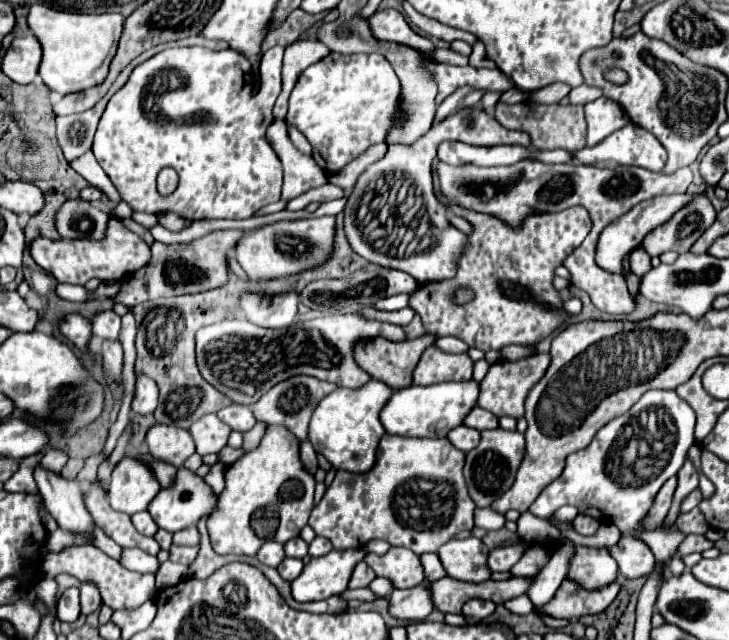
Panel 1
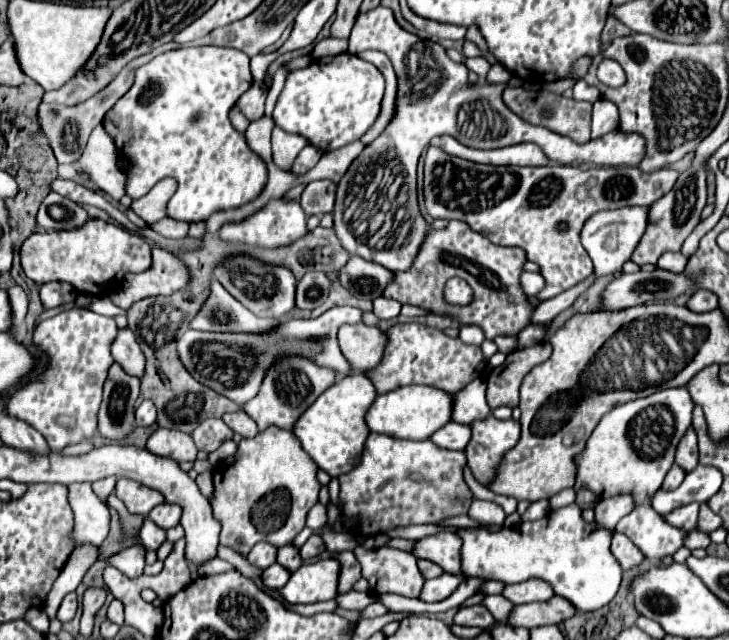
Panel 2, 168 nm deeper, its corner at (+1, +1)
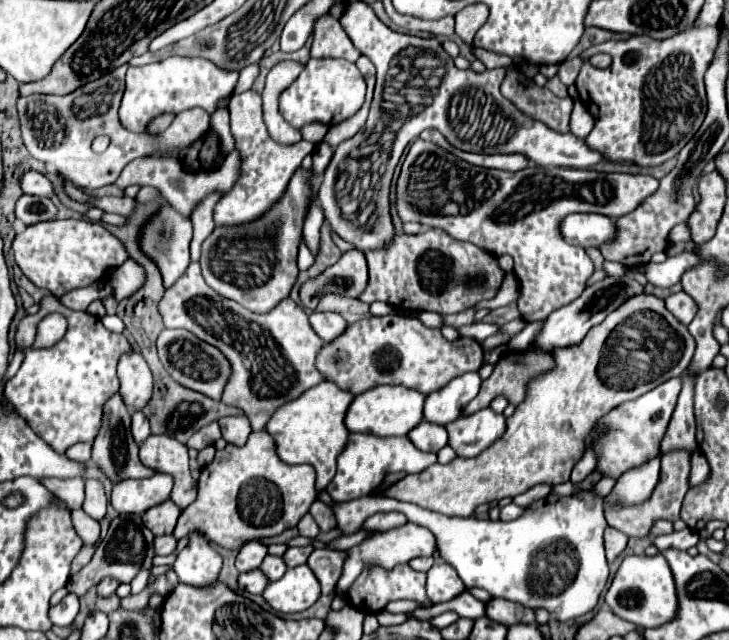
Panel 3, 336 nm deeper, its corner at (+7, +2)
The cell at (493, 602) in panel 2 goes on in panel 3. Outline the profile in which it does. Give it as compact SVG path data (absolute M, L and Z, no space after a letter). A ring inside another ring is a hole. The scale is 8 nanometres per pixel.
M462 592L460 596L456 596L456 598L450 600L450 602L434 604L434 606L428 608L428 610L416 610L414 616L418 616L418 618L430 618L430 616L436 616L436 614L448 612L448 610L456 612L458 616L464 616L464 618L472 618L472 620L474 620L474 618L484 616L484 602L476 600L470 592Z

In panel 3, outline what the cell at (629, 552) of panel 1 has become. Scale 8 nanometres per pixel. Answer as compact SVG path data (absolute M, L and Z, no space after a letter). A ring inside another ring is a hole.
M606 528L604 530L604 548L606 548L606 560L612 562L624 548L626 548L628 536L616 528Z

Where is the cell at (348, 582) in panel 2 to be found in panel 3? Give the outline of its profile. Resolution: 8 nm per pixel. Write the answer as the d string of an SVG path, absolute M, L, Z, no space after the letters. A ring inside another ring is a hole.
M314 550L306 562L314 576L320 582L322 596L328 596L328 592L336 586L340 574L342 574L342 564L344 564L344 552L338 550Z

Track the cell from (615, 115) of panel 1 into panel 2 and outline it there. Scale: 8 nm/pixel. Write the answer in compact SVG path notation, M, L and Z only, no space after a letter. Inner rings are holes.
M598 99L592 109L592 139L598 139L618 129L618 121L620 121L620 115L616 105L612 105L612 101Z

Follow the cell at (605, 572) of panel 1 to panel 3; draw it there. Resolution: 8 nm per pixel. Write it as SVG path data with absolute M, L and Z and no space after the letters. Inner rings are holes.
M594 490L576 492L572 496L550 494L526 506L526 512L512 522L492 522L472 516L448 518L394 498L362 496L334 504L334 514L338 528L346 534L354 534L368 516L400 510L408 520L426 526L438 538L442 560L456 568L466 588L478 586L494 598L512 600L530 610L546 608L550 614L556 614L556 620L566 622L592 612L608 580L602 540L608 524L602 502L604 496L594 494Z

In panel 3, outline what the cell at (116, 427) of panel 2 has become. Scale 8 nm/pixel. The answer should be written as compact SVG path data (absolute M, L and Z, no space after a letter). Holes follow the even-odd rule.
M114 394L104 406L102 428L100 428L100 434L98 434L98 438L94 440L94 446L92 446L92 462L94 462L94 466L112 484L118 484L118 482L128 480L128 478L150 478L150 476L156 474L154 470L146 468L138 458L138 444L132 440L132 432L130 432L130 416L132 416L132 412L126 408L120 394Z

